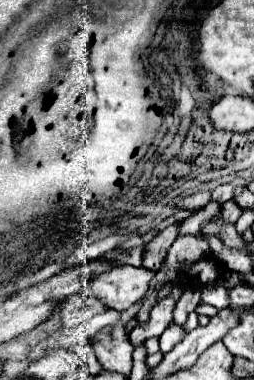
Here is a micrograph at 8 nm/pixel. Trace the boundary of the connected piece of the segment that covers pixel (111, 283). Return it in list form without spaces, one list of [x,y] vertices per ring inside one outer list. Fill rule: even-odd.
[[[118,265],[118,269],[108,269],[104,273],[96,273],[94,277],[86,277],[84,293],[98,297],[98,301],[108,307],[126,311],[148,291],[152,277],[154,271],[144,267]]]

